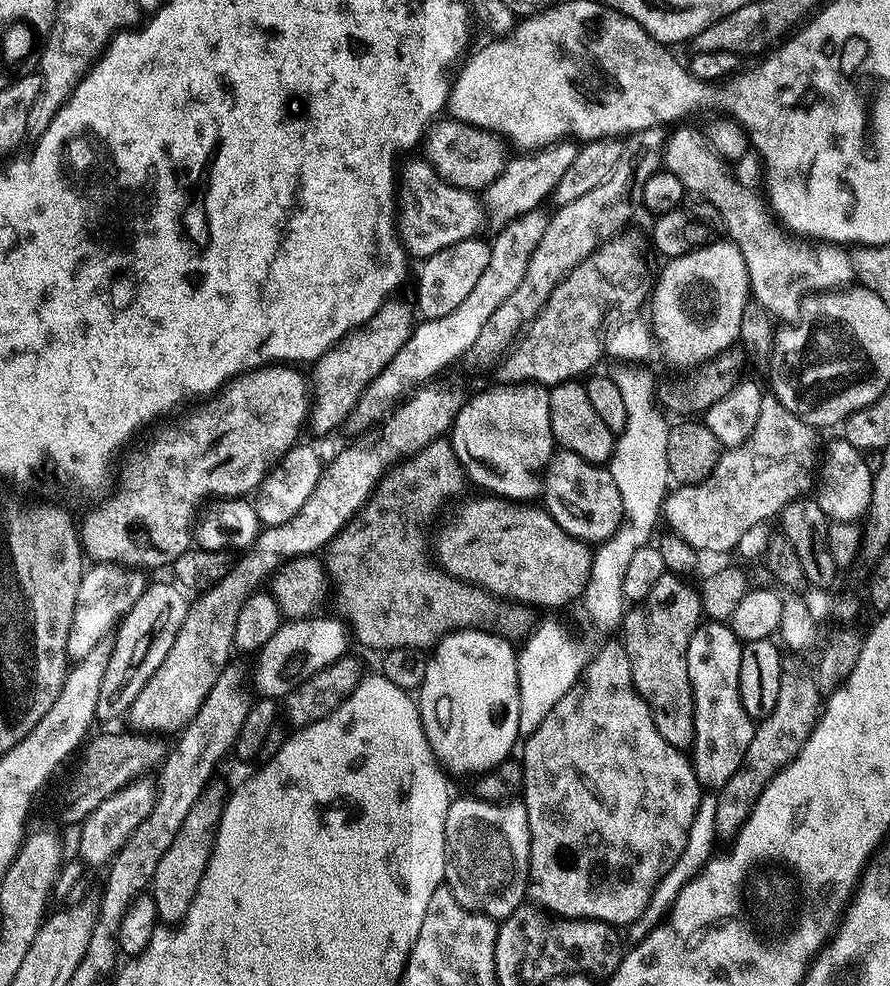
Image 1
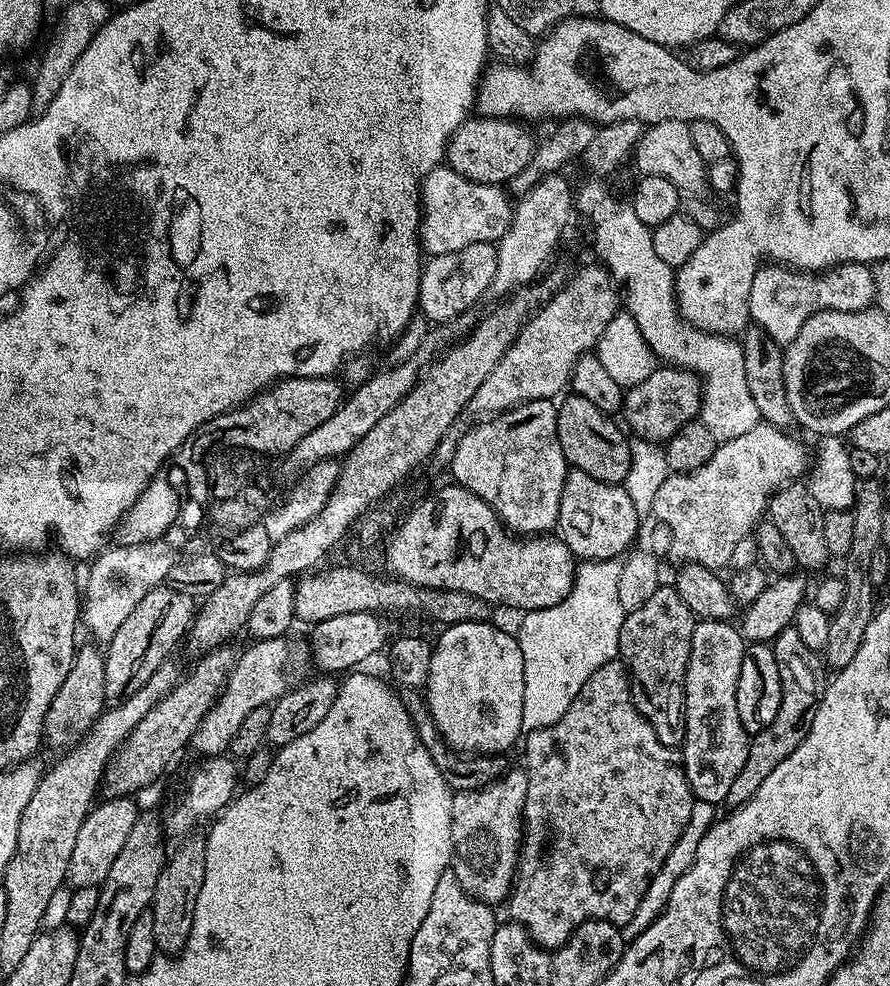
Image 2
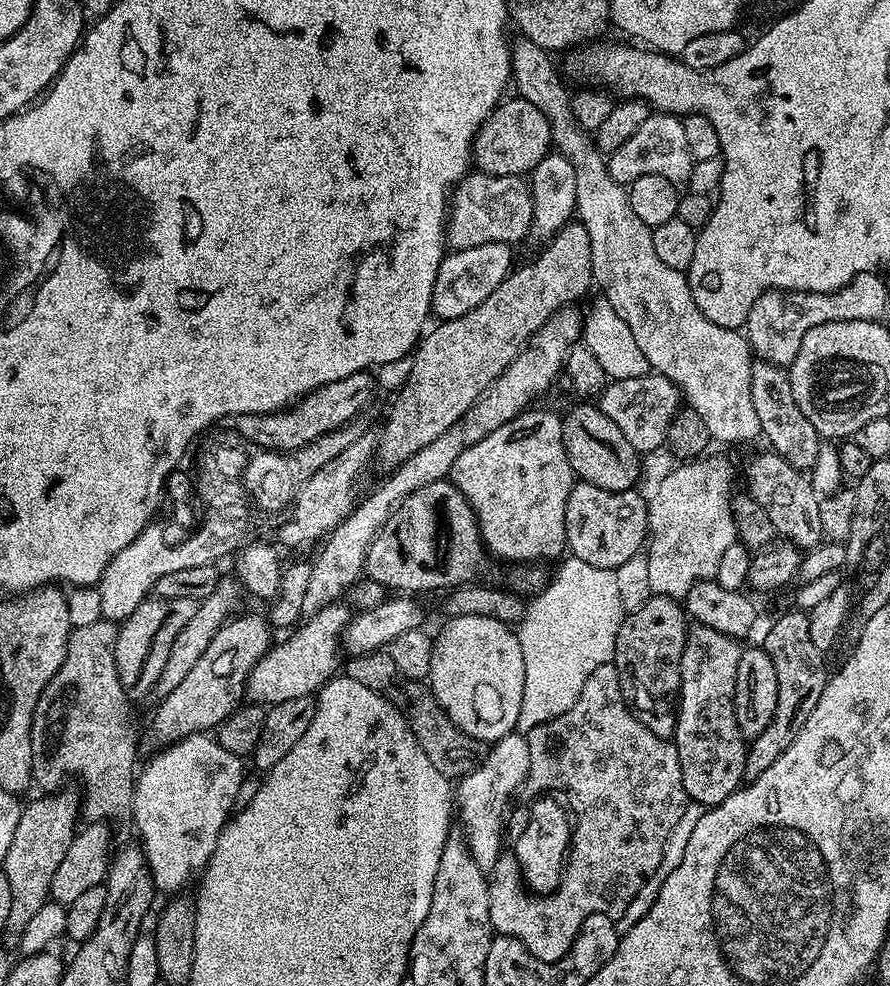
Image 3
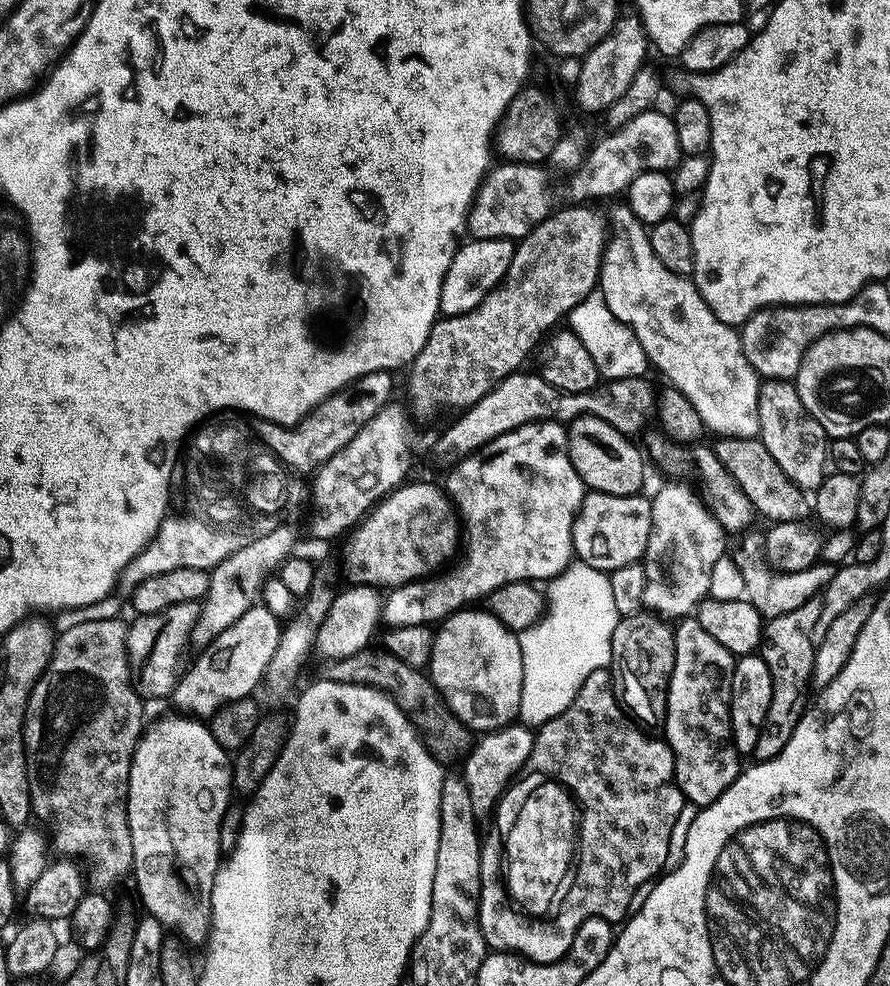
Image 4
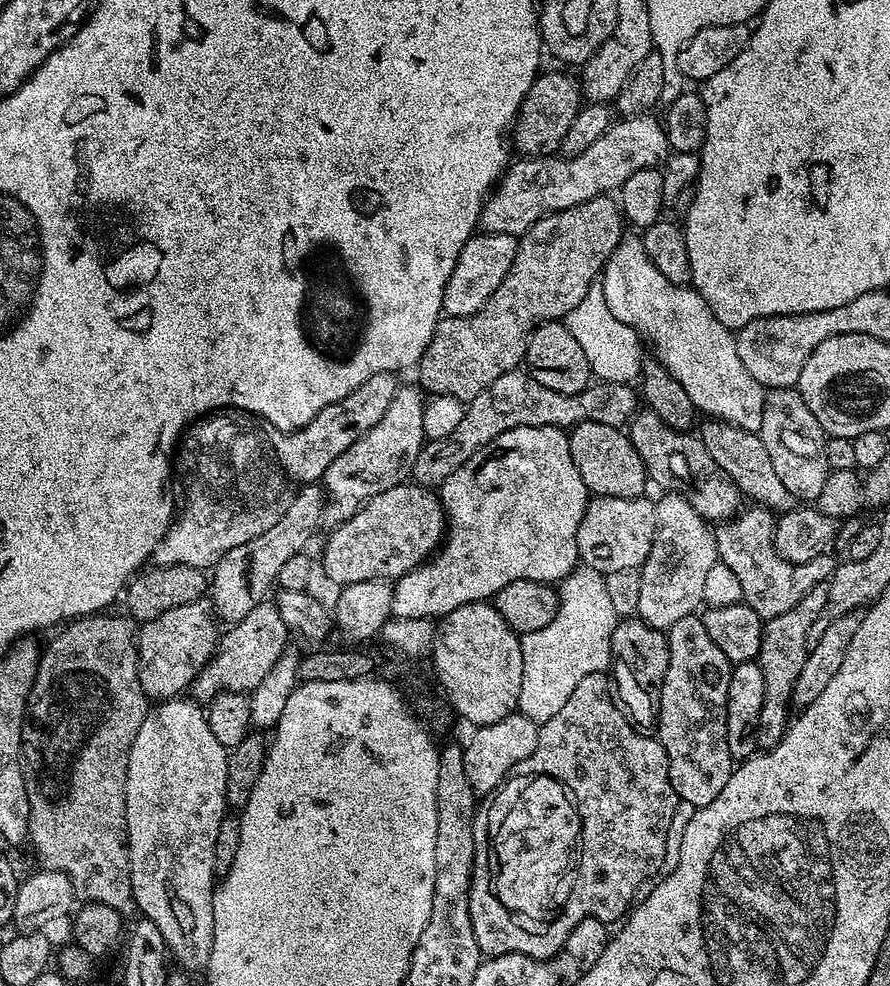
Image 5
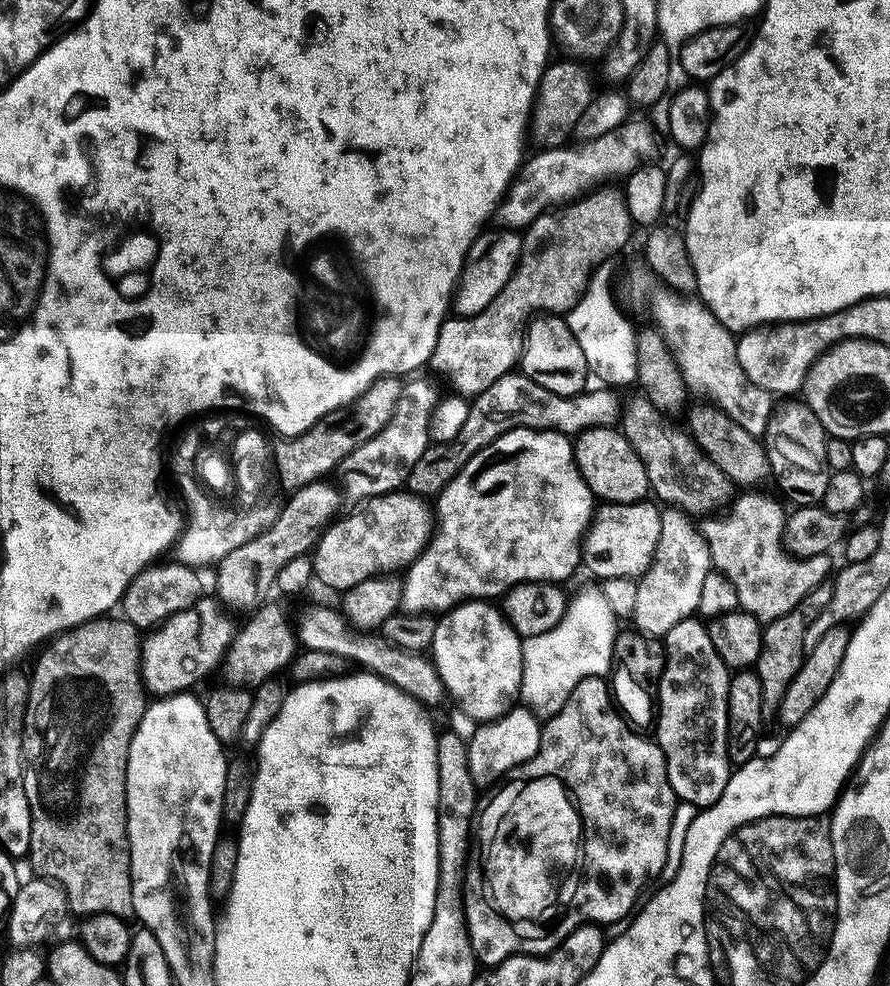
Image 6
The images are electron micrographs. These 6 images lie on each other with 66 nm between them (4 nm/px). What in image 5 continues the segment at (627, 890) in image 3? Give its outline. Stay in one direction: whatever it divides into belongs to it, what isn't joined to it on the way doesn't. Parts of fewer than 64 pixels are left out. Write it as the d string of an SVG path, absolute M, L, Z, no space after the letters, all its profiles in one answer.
M604 672L586 674L574 694L566 698L562 710L554 718L539 725L534 750L518 766L522 774L549 775L565 785L580 815L580 842L578 845L578 873L572 881L570 898L551 922L545 923L541 932L531 932L517 917L509 912L496 896L494 864L487 847L477 847L472 863L472 889L470 890L470 918L474 926L474 938L478 938L481 957L505 956L517 952L532 956L535 960L549 960L564 949L566 938L586 918L605 922L619 921L629 915L636 891L659 870L664 859L669 859L666 838L670 834L672 815L676 812L678 797L674 786L668 781L668 759L659 739L635 732L633 721L622 711L614 699L614 684Z

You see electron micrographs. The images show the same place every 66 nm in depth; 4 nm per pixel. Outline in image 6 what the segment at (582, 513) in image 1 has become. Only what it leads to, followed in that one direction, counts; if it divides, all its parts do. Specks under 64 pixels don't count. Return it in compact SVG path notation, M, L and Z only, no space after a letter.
M647 499L636 504L601 503L595 509L582 541L582 564L596 575L597 581L610 578L636 580L652 567L654 552L658 550L661 509L655 503L648 503Z

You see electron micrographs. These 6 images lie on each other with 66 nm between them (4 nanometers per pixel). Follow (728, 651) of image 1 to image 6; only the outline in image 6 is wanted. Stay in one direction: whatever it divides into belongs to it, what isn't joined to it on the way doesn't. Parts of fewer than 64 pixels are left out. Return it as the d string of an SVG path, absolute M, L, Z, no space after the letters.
M689 618L678 622L674 630L662 638L664 650L664 669L658 681L658 707L654 712L654 739L662 750L666 762L666 774L674 790L677 801L692 804L698 810L709 808L722 790L726 790L728 777L734 771L734 765L728 758L728 682L730 669L718 658L714 650L709 625L700 618Z

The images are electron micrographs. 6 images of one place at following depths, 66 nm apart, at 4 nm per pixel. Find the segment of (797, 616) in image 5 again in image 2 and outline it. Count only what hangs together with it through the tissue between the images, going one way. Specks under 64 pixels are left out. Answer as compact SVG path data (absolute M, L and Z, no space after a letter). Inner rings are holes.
M793 626L783 628L781 632L770 641L774 650L774 658L778 662L778 674L782 682L782 706L778 706L778 715L775 716L774 722L766 726L766 730L755 733L749 739L748 753L746 754L746 763L742 766L742 771L738 773L738 778L730 786L730 794L726 794L724 804L729 809L739 808L745 804L762 786L762 782L806 738L808 728L812 724L812 716L824 697L826 687L826 675L824 676L825 661L821 653L810 650L806 642L802 642L802 634ZM821 660L821 661L820 661Z

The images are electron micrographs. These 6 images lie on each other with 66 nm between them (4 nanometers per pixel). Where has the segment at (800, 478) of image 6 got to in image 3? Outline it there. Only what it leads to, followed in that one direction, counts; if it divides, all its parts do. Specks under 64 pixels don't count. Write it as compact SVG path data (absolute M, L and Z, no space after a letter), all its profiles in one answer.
M759 358L753 359L750 370L750 402L754 402L754 414L758 414L763 439L772 443L769 444L771 451L790 462L790 466L810 470L818 457L822 437L814 430L814 426L810 426L810 418L798 410L798 402L794 402L794 392L790 390L787 367Z

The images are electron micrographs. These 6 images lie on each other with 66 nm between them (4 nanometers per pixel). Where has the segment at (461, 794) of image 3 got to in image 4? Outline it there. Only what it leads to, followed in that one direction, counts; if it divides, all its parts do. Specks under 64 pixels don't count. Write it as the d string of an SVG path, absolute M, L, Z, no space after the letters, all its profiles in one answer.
M513 722L507 728L497 728L495 732L481 735L473 743L472 751L468 753L468 759L462 764L462 768L464 768L462 779L464 785L470 790L470 802L474 806L474 814L477 818L493 815L504 791L517 779L521 769L527 765L533 735L533 729L525 728L519 722Z

